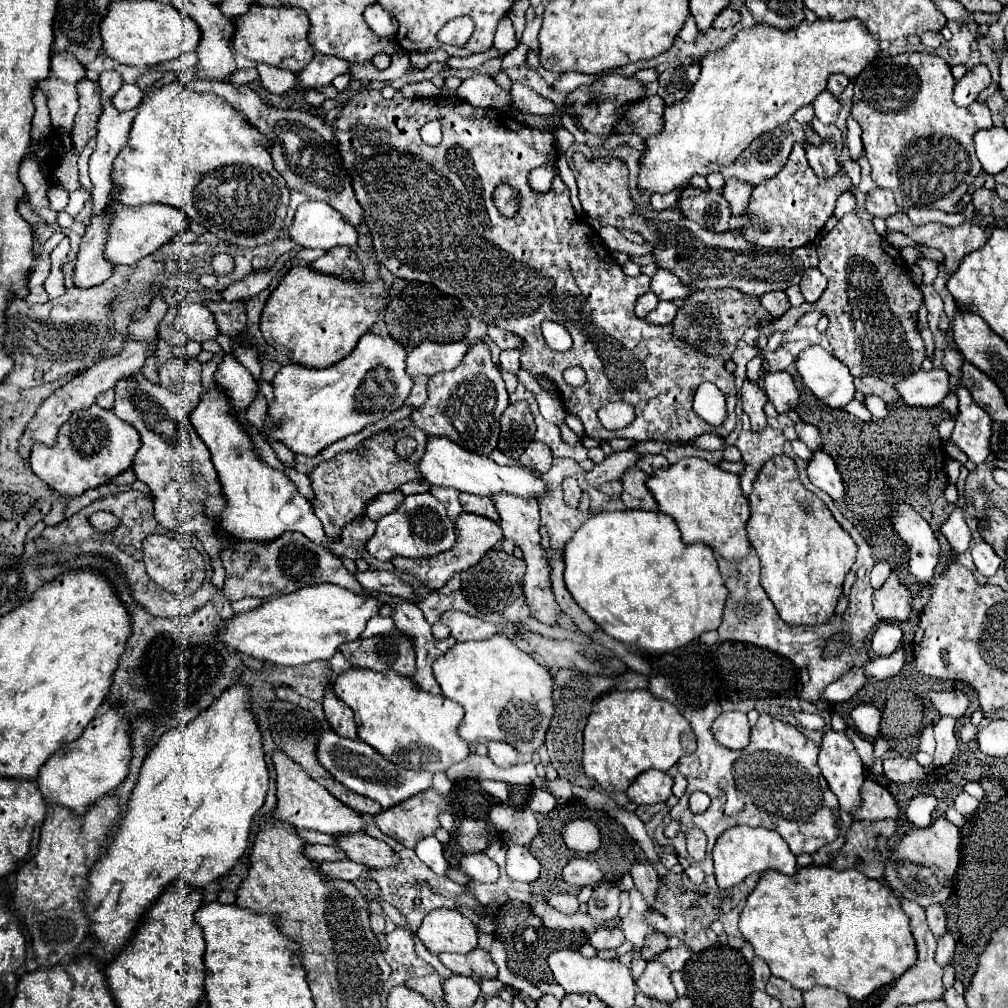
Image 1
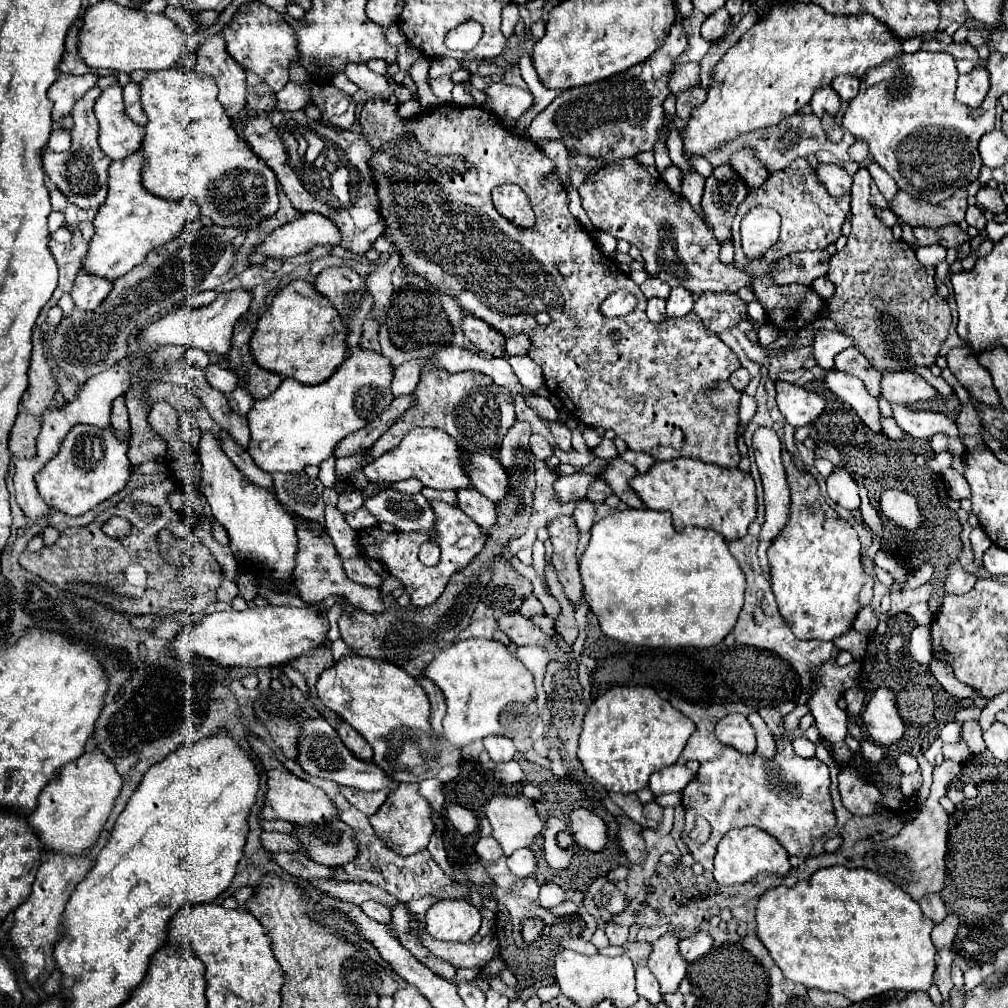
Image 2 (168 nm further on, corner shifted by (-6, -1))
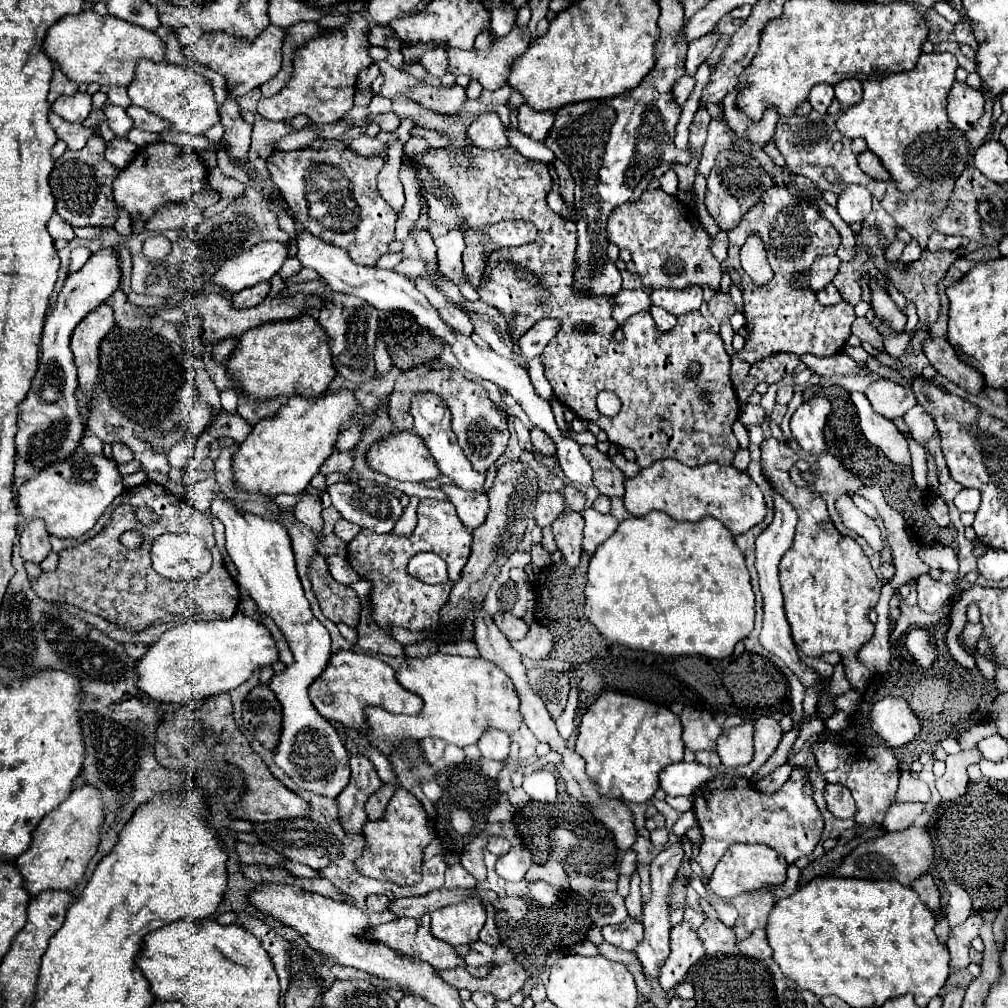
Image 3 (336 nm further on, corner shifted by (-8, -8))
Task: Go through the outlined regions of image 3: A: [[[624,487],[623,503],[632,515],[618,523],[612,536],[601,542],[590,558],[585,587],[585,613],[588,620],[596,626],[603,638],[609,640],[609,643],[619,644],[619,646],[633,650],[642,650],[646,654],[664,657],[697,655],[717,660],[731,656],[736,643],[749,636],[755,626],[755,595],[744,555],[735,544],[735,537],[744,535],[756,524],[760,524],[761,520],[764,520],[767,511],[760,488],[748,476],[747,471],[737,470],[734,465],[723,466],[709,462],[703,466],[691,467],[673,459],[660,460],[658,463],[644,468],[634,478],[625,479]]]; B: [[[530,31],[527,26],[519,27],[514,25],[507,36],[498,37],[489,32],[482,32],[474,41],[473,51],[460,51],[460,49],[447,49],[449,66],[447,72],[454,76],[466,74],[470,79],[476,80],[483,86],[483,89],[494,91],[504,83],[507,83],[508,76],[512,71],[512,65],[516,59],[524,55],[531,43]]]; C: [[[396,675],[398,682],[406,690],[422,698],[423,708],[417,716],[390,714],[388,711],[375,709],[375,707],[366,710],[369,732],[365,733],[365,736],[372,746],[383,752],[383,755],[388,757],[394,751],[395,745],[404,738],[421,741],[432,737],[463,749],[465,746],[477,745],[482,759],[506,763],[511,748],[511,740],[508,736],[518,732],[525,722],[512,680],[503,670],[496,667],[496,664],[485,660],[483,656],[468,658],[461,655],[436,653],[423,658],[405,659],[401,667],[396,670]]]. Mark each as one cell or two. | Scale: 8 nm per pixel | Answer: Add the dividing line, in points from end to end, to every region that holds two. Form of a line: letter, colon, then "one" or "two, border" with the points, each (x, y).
A: two, border (632, 515), (643, 516), (658, 509), (677, 521), (697, 521), (710, 516), (735, 536)
B: one
C: two, border (508, 735), (500, 729), (490, 728), (477, 741), (477, 744)

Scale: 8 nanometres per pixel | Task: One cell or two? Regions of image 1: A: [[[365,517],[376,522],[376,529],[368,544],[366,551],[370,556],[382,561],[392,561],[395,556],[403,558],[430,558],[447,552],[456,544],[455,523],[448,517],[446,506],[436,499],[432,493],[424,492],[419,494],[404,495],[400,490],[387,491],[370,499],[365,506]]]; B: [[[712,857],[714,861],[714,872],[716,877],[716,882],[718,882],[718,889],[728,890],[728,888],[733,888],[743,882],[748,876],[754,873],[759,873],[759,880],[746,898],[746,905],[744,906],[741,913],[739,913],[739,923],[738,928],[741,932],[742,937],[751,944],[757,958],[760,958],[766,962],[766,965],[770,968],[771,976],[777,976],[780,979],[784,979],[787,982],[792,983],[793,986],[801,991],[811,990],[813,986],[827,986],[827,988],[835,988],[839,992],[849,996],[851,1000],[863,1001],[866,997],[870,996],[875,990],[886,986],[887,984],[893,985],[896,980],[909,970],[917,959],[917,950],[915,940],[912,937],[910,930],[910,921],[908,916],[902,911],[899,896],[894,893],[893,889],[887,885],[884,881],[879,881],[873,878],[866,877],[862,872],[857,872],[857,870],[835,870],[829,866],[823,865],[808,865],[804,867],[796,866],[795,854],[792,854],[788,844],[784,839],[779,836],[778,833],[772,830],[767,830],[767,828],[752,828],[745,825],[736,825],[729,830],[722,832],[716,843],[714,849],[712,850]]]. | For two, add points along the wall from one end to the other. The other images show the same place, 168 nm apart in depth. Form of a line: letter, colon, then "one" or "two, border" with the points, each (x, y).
A: two, border (405, 496), (394, 511), (383, 515), (376, 522)
B: two, border (797, 867), (791, 875), (776, 869), (767, 869), (760, 874)

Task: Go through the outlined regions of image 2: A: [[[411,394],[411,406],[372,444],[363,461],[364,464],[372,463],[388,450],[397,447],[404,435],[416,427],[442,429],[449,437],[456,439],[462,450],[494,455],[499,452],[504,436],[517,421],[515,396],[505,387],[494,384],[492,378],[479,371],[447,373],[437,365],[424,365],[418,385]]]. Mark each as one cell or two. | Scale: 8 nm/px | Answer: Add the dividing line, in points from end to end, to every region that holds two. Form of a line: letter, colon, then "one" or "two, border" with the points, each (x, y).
A: one

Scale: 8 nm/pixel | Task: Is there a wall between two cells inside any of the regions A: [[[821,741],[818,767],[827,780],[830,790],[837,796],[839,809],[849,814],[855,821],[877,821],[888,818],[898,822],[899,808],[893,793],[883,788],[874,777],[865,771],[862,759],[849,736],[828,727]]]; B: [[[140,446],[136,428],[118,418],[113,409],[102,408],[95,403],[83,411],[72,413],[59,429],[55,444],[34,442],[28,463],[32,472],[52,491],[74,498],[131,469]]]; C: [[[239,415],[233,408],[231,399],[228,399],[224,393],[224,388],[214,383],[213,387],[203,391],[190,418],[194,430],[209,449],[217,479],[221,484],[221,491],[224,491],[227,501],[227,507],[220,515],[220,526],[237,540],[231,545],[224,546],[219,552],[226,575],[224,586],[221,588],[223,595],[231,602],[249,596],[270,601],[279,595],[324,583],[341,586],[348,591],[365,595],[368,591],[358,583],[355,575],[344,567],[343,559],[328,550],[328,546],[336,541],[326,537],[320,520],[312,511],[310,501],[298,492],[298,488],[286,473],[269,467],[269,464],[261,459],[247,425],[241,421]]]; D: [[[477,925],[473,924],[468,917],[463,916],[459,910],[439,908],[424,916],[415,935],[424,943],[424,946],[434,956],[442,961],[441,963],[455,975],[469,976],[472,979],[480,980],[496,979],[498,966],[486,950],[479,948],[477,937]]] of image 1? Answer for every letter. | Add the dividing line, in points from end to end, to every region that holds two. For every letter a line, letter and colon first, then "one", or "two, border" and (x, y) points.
A: two, border (869, 775), (861, 786), (860, 794), (862, 798), (853, 817)
B: one
C: two, border (237, 540), (270, 540), (283, 531), (295, 530), (314, 542), (327, 546)
D: two, border (478, 948), (475, 947), (466, 953), (442, 952), (438, 956)

